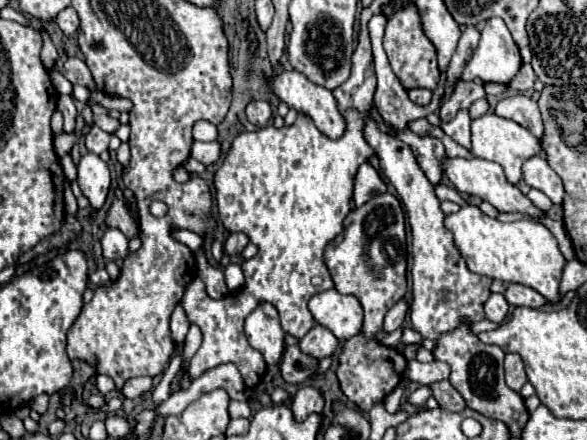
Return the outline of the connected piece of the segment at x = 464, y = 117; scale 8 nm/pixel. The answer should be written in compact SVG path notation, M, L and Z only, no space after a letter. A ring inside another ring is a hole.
M459 109L459 113L455 115L453 121L449 123L441 123L439 127L445 131L445 135L449 135L451 139L455 139L459 145L463 145L465 149L471 147L471 131L469 131L469 111L467 109Z

